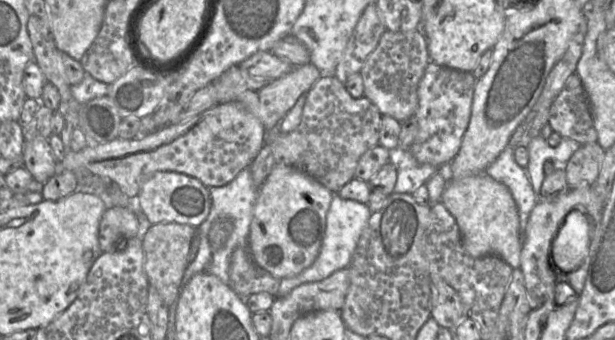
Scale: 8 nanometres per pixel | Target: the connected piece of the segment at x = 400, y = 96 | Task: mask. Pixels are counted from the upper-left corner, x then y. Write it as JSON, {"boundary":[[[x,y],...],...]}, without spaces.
{"boundary":[[[421,29],[407,32],[386,30],[360,70],[364,96],[377,106],[382,115],[389,115],[399,122],[408,119],[417,110],[418,84],[429,61],[427,40]]]}

